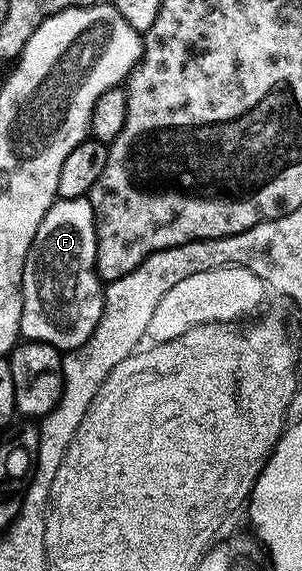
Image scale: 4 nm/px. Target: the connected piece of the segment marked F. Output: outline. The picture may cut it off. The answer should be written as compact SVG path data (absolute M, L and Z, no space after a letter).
M89 197L58 198L48 208L44 220L40 220L40 228L36 228L36 236L30 245L22 273L20 334L23 339L52 344L63 352L80 348L89 340L103 308L106 307L104 282L94 269L97 243L94 213Z

